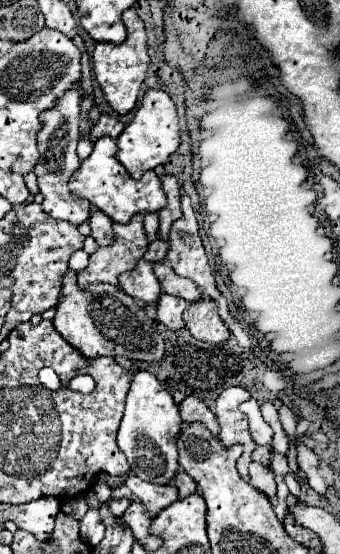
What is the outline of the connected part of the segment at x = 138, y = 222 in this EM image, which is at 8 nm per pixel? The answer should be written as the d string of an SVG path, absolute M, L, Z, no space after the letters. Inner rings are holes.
M142 214L132 216L130 224L114 224L116 240L112 246L98 248L90 256L86 270L78 272L80 290L88 288L94 282L118 284L118 276L136 268L138 260L148 250L148 240L142 226Z

